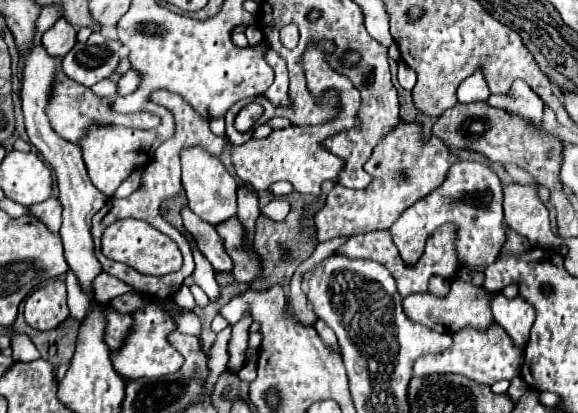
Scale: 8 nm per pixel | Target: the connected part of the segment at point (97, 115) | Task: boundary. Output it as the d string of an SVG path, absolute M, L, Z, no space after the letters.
M62 71L58 73L56 85L52 89L52 101L48 103L48 117L52 123L52 129L64 137L66 141L78 143L92 125L124 125L124 127L140 127L150 129L150 123L158 123L158 117L150 113L134 113L134 115L120 115L112 109L112 101L108 97L98 97L92 93L92 89L72 81Z

